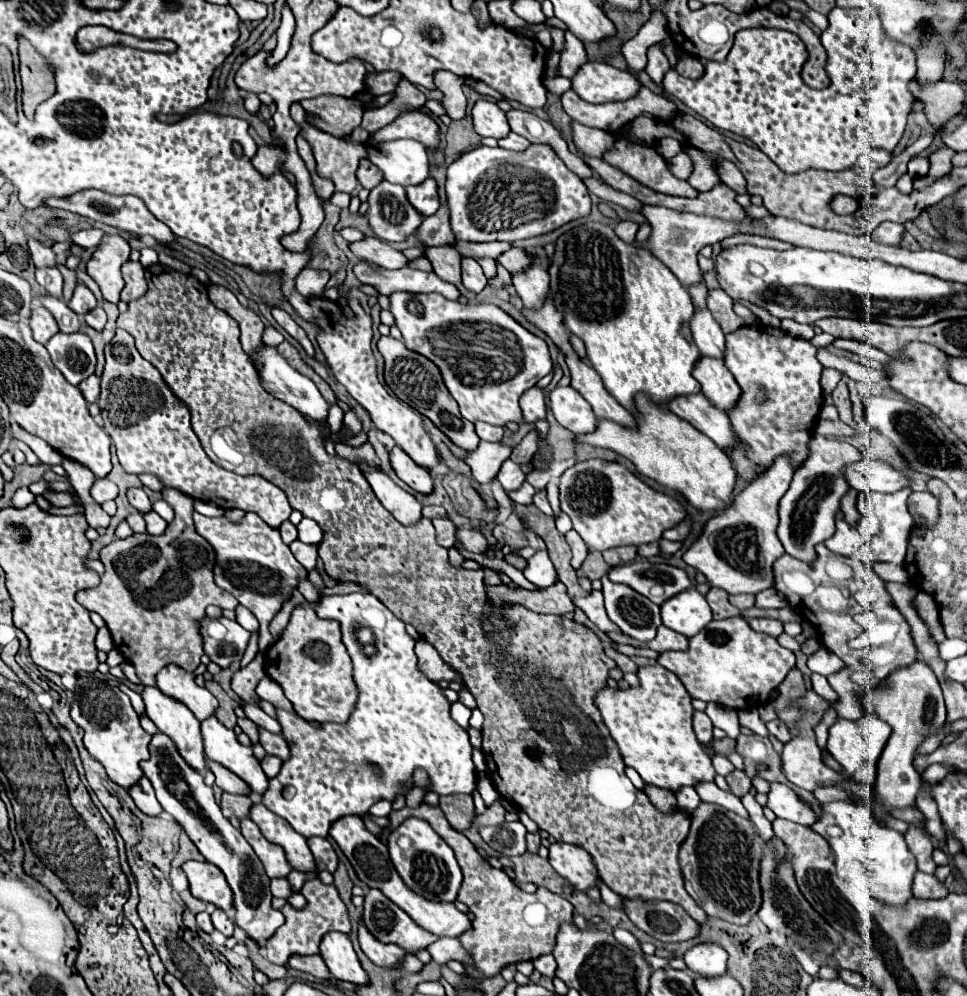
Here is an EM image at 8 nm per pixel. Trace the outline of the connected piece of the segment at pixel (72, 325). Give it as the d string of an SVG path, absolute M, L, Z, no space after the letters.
M41 294L41 296L37 296L37 300L53 314L61 332L77 332L79 330L79 326L81 326L79 316L63 300L59 300L51 294Z

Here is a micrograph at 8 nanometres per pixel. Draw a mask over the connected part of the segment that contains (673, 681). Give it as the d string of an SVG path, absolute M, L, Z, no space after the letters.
M659 664L639 668L637 676L641 680L639 688L613 690L607 686L595 698L625 764L633 766L647 784L673 792L681 786L713 780L715 770L693 732L691 696L687 696L681 680Z

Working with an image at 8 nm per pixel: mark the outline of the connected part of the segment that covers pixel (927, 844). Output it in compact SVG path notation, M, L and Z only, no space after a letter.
M909 826L907 834L905 834L905 842L909 846L909 852L915 856L917 860L917 870L925 872L925 874L935 874L937 864L931 858L933 852L933 844L929 840L929 836L925 834L923 826Z

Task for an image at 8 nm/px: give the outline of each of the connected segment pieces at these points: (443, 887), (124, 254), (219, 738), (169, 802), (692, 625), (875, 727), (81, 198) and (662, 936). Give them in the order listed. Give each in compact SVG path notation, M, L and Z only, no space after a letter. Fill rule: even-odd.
M407 818L397 830L393 830L389 834L387 848L389 848L391 862L393 862L395 870L399 872L401 880L415 894L419 894L427 900L437 900L437 902L455 902L457 900L457 894L461 888L461 868L459 868L449 844L439 834L435 834L433 828L425 820ZM399 836L407 836L411 840L409 850L399 848L399 844L397 844Z
M105 236L87 262L87 274L99 284L101 294L107 302L119 302L119 292L123 288L121 266L129 260L129 252L131 250L125 238Z
M209 716L201 722L201 736L207 760L217 762L243 778L255 792L253 796L261 796L267 790L267 776L253 756L253 750L239 744L237 734L223 726L217 716Z
M163 732L153 734L149 754L151 754L149 760L141 762L141 768L143 774L151 780L159 804L181 824L181 828L187 832L187 836L193 840L193 844L199 848L205 860L221 868L235 896L233 902L237 910L237 924L249 934L251 940L263 944L285 922L285 916L271 908L269 876L265 874L261 860L255 856L251 844L245 840L241 830L235 828L221 814L213 790L205 784L203 776L179 756L175 742L167 734Z
M691 586L661 604L661 618L667 628L691 638L713 620L713 612L705 596Z
M873 712L865 714L861 720L851 722L845 718L837 718L837 722L829 728L829 740L827 740L827 750L831 756L843 766L847 776L859 784L875 784L875 772L877 772L877 762L879 756L889 740L891 728Z
M81 190L81 192L73 194L73 196L69 196L67 200L55 200L55 198L51 198L51 200L47 200L47 206L77 212L77 214L87 216L91 220L99 220L99 222L115 226L119 230L127 230L127 232L131 232L135 236L151 236L159 244L171 244L175 240L175 234L163 222L159 222L147 210L147 206L143 204L143 200L139 200L137 196L111 196L111 194L105 194L105 192L99 192L99 190Z
M625 900L625 912L637 928L661 942L683 942L699 934L699 924L673 902Z

